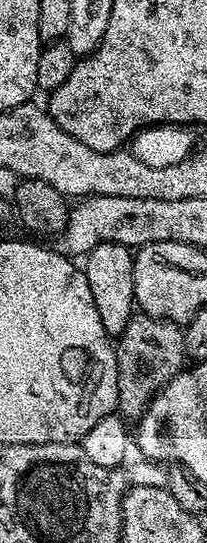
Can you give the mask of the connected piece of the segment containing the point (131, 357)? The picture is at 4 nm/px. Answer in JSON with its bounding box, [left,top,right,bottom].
[115,312,185,420]

